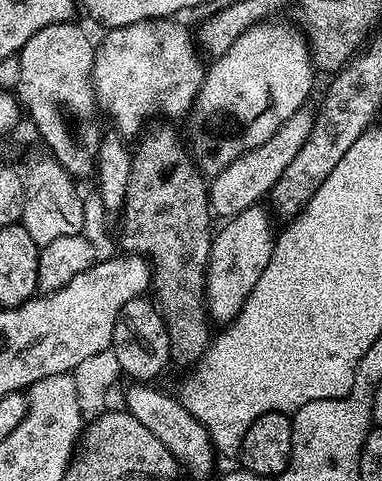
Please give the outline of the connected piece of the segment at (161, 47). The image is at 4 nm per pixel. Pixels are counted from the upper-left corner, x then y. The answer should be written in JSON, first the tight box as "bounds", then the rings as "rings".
{"bounds":[93,18,207,137],"rings":[[[158,18],[155,20],[140,20],[127,26],[108,29],[102,38],[101,44],[96,45],[93,53],[93,92],[94,101],[114,120],[116,131],[122,137],[133,136],[146,127],[145,119],[156,112],[165,116],[188,117],[197,103],[197,95],[205,81],[207,71],[206,61],[201,61],[202,53],[199,51],[198,41],[189,33],[185,24],[180,24],[177,18]]]}

